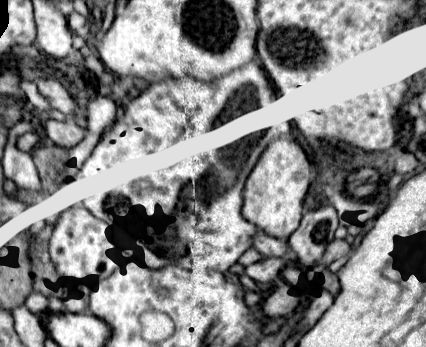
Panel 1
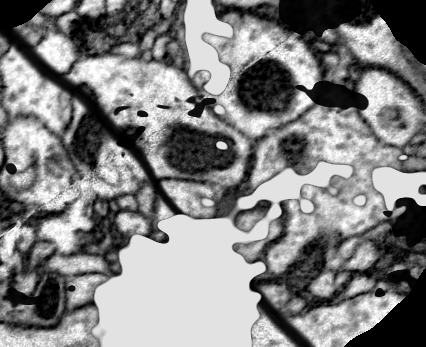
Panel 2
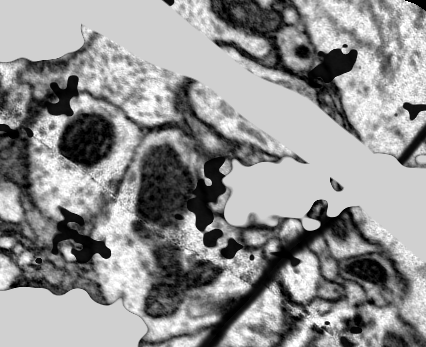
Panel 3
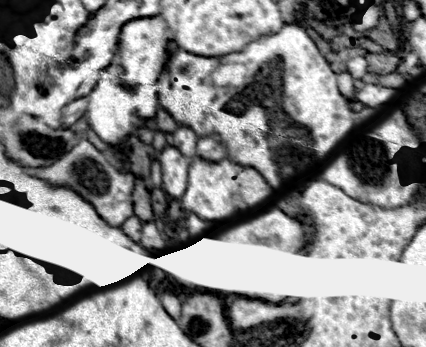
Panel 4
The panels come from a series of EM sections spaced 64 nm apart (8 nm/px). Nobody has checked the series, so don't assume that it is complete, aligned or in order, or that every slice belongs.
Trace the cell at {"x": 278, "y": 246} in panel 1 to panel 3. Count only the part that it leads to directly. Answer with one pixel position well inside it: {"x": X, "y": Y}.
{"x": 256, "y": 237}

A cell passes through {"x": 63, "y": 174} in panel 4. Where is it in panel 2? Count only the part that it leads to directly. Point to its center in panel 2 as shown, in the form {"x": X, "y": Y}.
{"x": 84, "y": 289}

